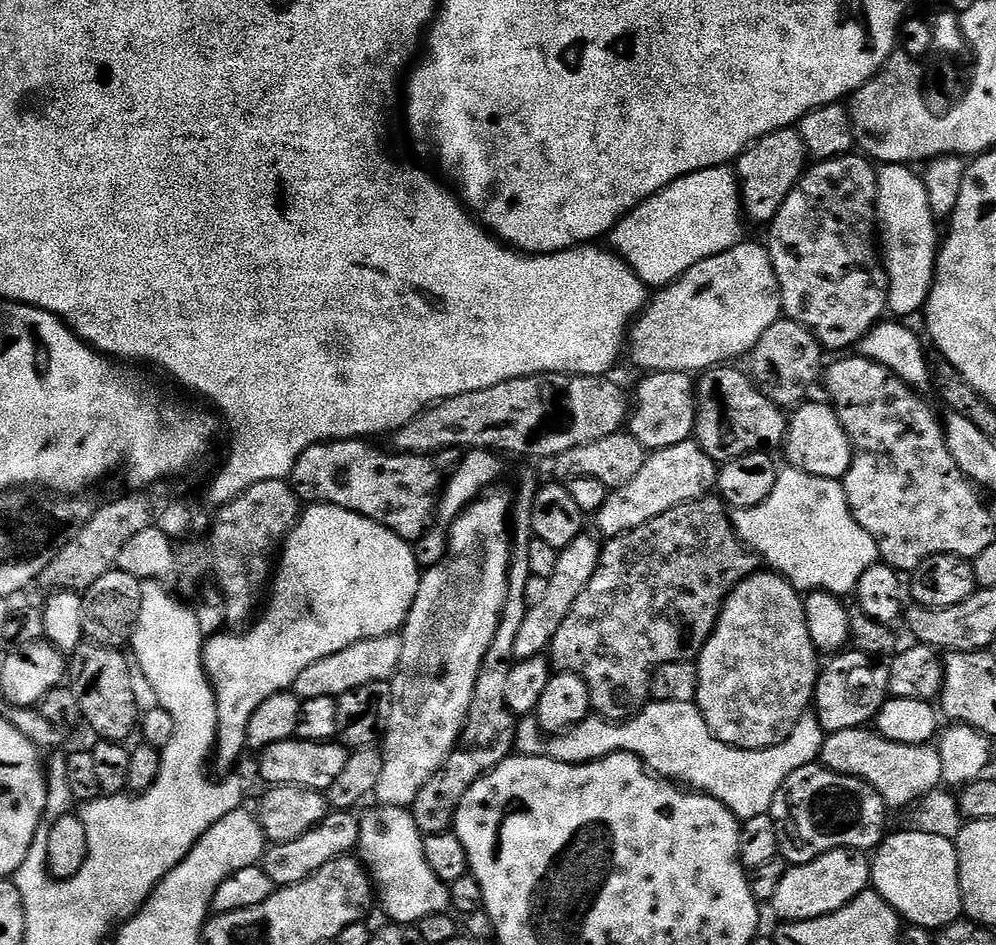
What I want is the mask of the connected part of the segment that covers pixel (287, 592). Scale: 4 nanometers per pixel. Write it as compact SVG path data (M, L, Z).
M333 504L305 507L279 553L264 617L260 621L257 619L249 632L240 632L237 636L216 636L213 640L211 637L205 643L204 671L216 689L218 706L215 767L216 764L220 768L235 766L236 759L248 748L246 726L250 726L254 710L258 710L266 698L289 691L295 685L298 674L302 674L310 662L330 658L330 654L338 654L338 650L346 650L346 646L354 646L354 642L362 642L366 638L399 633L408 611L412 609L421 575L422 569L416 562L413 545L377 520Z

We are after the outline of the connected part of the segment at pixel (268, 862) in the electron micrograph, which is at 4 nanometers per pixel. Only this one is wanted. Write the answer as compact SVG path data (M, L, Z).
M332 810L327 818L312 832L294 838L294 842L272 844L265 851L262 866L270 874L276 888L289 888L306 878L310 878L322 866L338 858L355 853L360 843L360 816L352 810Z

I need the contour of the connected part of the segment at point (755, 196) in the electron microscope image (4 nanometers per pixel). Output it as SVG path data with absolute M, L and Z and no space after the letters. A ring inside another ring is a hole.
M795 127L774 130L749 146L734 164L736 178L742 189L742 208L747 219L757 220L761 226L771 224L778 210L782 210L782 202L786 202L790 190L794 190L804 175L809 160L806 146Z

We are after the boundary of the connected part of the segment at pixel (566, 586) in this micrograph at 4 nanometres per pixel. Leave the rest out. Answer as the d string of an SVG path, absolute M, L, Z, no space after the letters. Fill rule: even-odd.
M582 534L570 542L570 546L560 549L558 566L549 580L547 593L542 602L529 607L526 618L522 618L522 626L518 626L518 639L514 641L514 654L516 660L525 660L534 656L541 656L547 653L552 647L554 634L558 634L558 626L570 614L574 602L578 602L578 594L594 578L594 570L598 570L600 561L601 541L595 535Z

